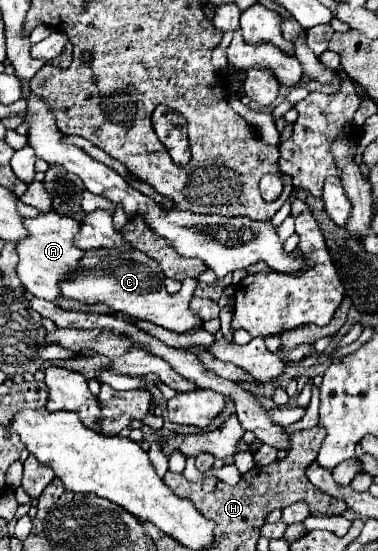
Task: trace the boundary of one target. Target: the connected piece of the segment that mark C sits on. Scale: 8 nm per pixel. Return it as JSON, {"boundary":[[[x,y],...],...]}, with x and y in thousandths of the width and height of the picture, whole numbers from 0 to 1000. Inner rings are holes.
{"boundary":[[[296,450],[233,454],[212,479],[217,486],[201,497],[201,505],[159,515],[164,534],[175,541],[233,548],[233,552],[270,548],[280,555],[296,555],[307,566],[376,577],[376,581],[397,581],[466,606],[508,603],[513,595],[540,588],[540,581],[524,577],[524,570],[503,563],[503,544],[524,519],[519,505],[481,508],[476,530],[444,534],[434,519],[439,501],[429,497],[418,475],[407,475],[402,468],[392,468],[386,461],[365,454],[354,457],[323,457],[323,454],[296,454]]]}

